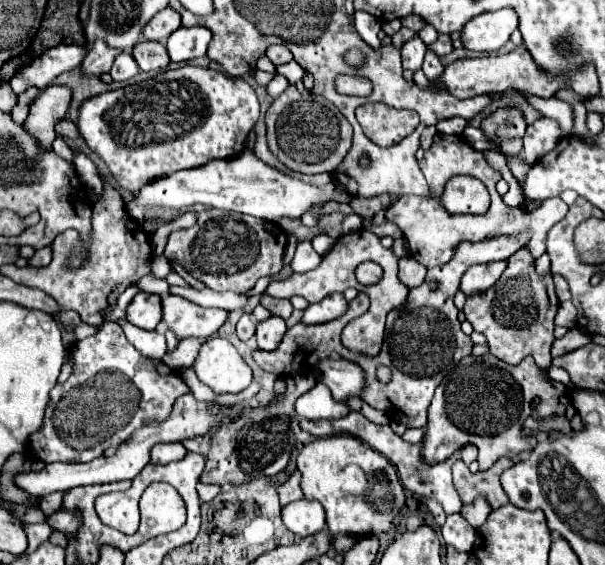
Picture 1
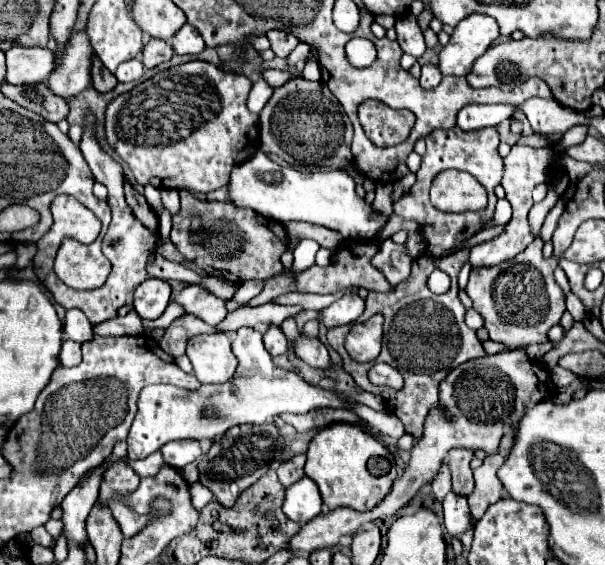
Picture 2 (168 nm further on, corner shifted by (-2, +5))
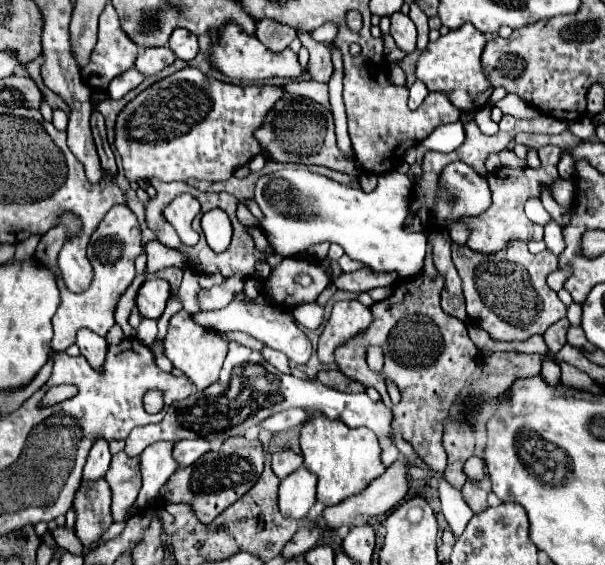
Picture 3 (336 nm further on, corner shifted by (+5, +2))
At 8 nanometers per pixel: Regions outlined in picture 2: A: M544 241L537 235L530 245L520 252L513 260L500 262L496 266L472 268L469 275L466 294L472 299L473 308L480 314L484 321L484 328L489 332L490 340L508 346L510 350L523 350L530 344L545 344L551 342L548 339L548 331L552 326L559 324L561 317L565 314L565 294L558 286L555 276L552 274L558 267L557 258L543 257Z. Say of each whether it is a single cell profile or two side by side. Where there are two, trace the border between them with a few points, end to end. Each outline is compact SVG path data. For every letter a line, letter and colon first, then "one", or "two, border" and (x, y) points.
A: one

